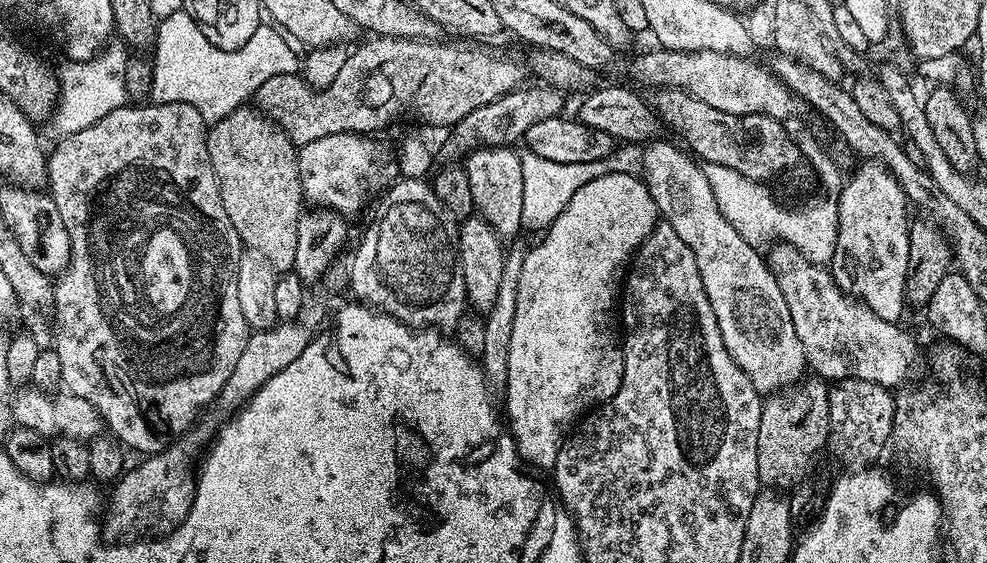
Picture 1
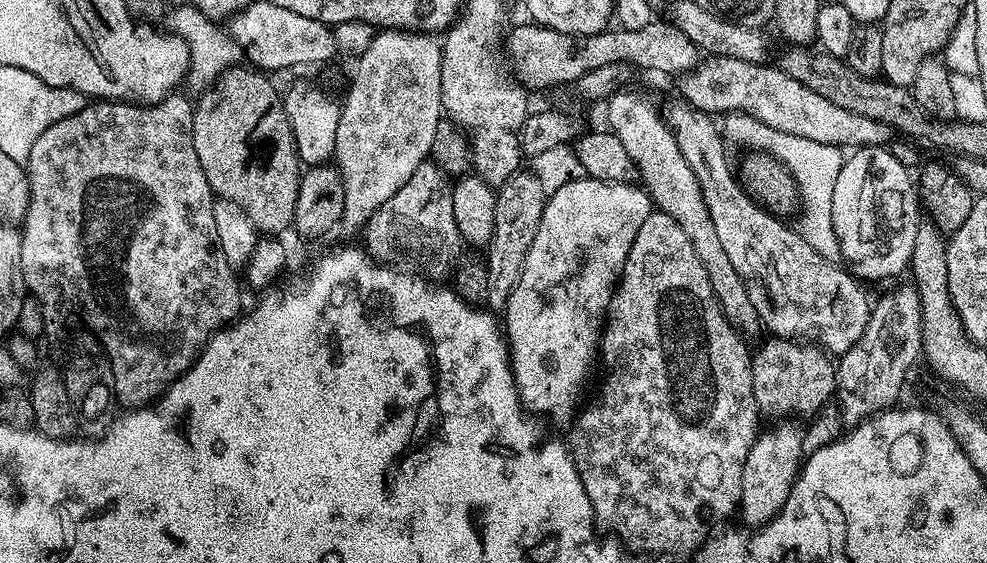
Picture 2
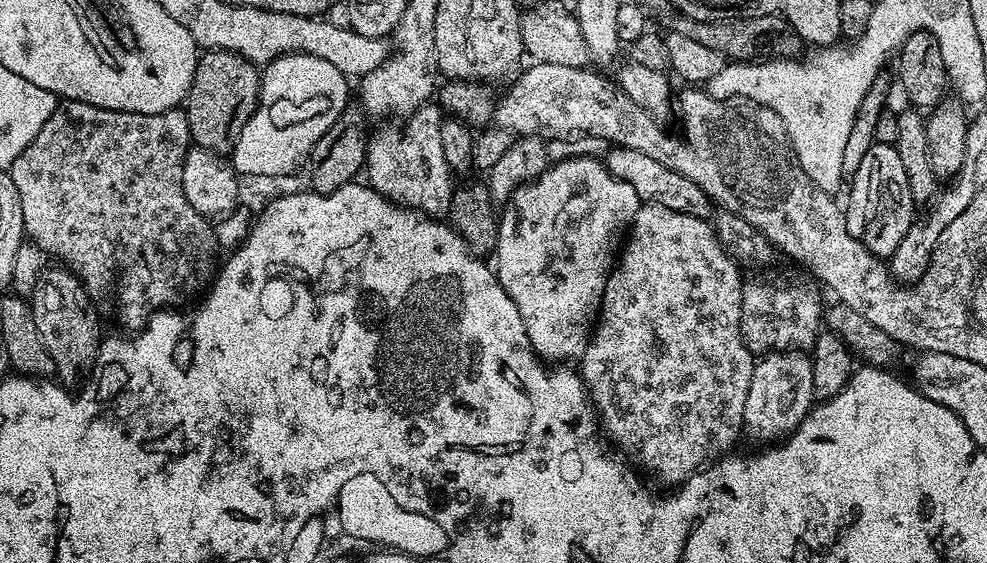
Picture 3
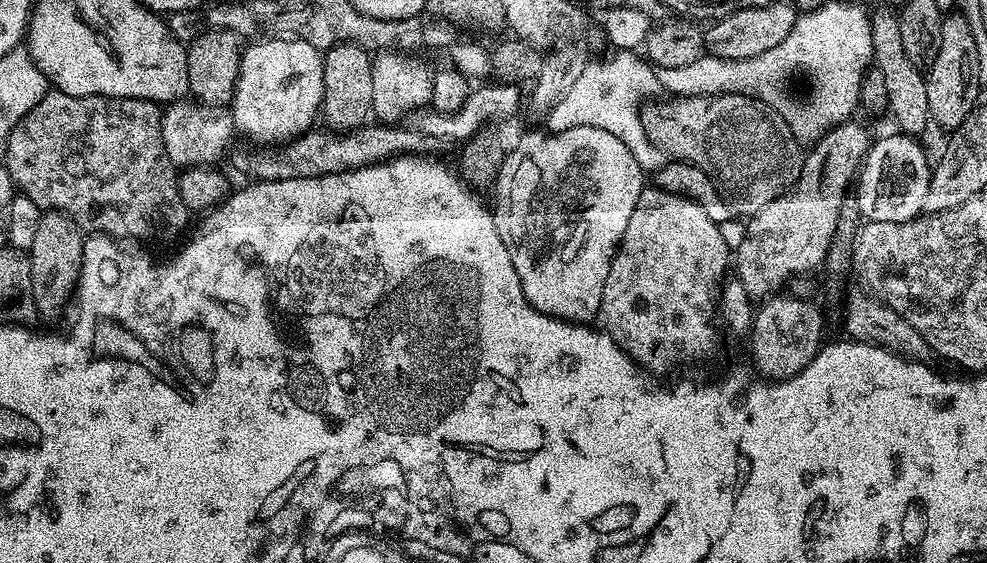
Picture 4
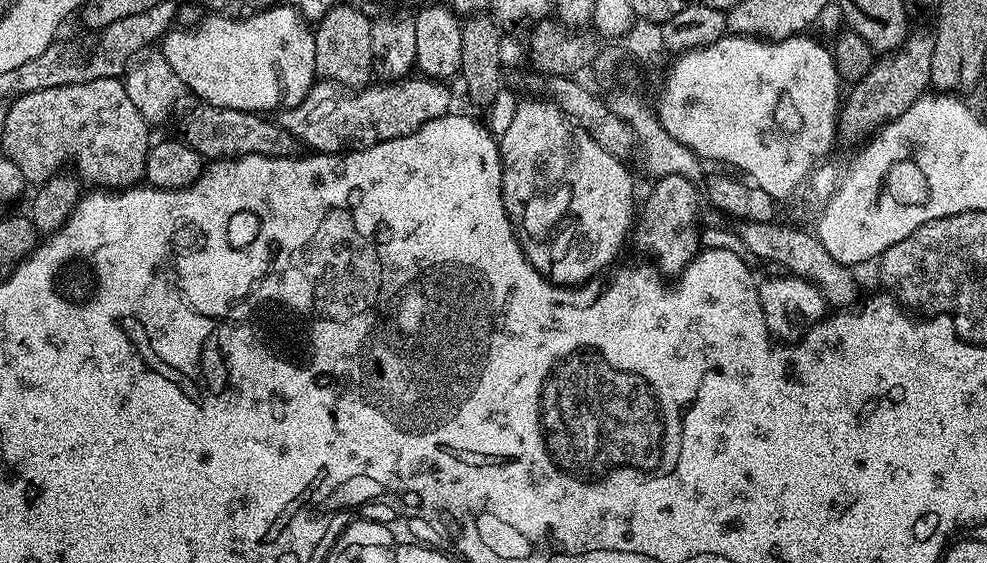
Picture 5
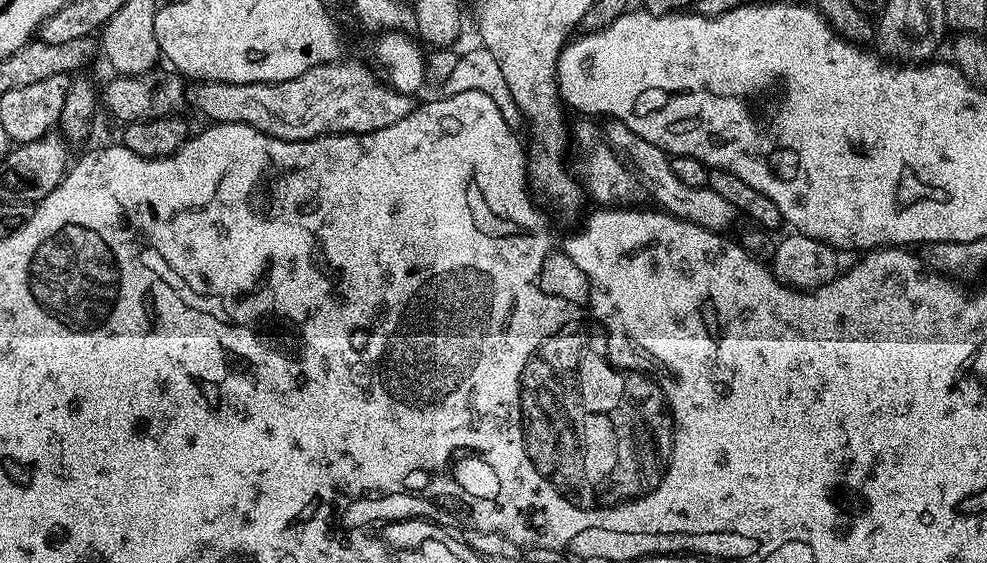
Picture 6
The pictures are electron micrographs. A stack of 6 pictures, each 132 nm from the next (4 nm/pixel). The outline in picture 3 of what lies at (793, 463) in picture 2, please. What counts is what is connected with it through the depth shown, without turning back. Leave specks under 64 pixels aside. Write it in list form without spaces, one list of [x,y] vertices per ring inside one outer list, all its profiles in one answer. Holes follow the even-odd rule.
[[[803,351],[770,352],[753,363],[750,390],[746,390],[744,428],[764,442],[787,437],[814,407],[814,374],[811,359]]]

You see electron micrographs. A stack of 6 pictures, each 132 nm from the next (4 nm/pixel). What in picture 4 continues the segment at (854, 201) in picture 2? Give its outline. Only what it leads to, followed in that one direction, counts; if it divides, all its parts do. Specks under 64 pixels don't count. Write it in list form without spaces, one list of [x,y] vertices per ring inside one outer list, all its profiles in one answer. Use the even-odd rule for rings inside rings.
[[[903,134],[888,136],[885,140],[875,141],[874,146],[869,147],[866,163],[858,173],[858,188],[860,192],[856,196],[856,201],[860,207],[860,215],[865,221],[882,220],[891,218],[894,220],[915,220],[917,216],[924,212],[924,199],[926,190],[930,186],[932,168],[928,156],[924,153],[924,148],[920,145],[919,139]]]

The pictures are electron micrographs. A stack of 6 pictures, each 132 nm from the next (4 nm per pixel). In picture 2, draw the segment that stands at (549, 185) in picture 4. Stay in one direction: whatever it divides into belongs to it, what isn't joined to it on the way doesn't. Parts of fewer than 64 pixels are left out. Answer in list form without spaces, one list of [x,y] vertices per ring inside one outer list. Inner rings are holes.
[[[591,178],[566,182],[562,190],[545,199],[537,234],[525,254],[521,277],[502,311],[502,328],[510,349],[516,395],[529,413],[537,417],[549,416],[556,424],[568,426],[573,423],[576,403],[588,384],[592,363],[598,360],[600,333],[604,331],[608,307],[628,261],[630,246],[642,222],[646,222],[653,210],[652,198],[643,187],[607,184]]]

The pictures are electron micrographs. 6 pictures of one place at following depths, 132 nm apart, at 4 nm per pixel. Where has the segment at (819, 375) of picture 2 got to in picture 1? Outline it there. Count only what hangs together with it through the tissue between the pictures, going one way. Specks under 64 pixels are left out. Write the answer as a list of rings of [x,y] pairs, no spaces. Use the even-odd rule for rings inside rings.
[[[812,374],[786,394],[772,394],[761,403],[758,422],[758,478],[768,490],[792,490],[813,471],[812,459],[825,451],[830,426],[829,385]]]

